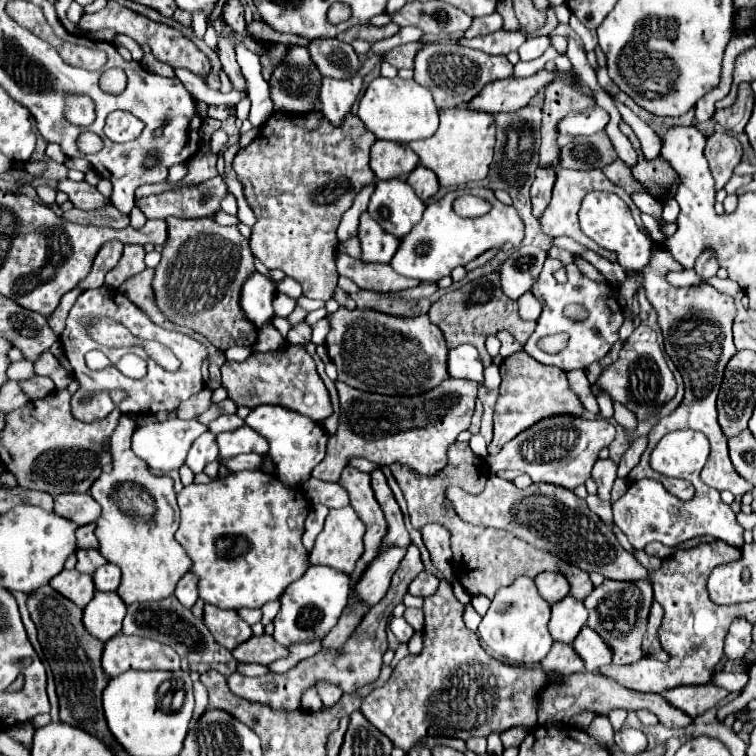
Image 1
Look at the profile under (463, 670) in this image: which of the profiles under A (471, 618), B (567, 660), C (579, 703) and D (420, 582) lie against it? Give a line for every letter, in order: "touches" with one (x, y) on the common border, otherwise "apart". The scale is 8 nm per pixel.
A: touches (466, 623)
B: touches (549, 673)
C: touches (540, 695)
D: touches (434, 591)

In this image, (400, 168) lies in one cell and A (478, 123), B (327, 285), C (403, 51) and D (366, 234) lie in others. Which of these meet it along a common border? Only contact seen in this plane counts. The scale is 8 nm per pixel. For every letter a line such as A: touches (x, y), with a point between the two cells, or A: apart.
A: touches (414, 152)
B: touches (369, 161)
C: apart
D: apart

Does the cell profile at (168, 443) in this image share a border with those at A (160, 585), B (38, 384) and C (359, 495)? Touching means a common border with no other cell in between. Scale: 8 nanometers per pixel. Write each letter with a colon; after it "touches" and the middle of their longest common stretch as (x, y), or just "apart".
A: touches (144, 461)
B: apart
C: apart

